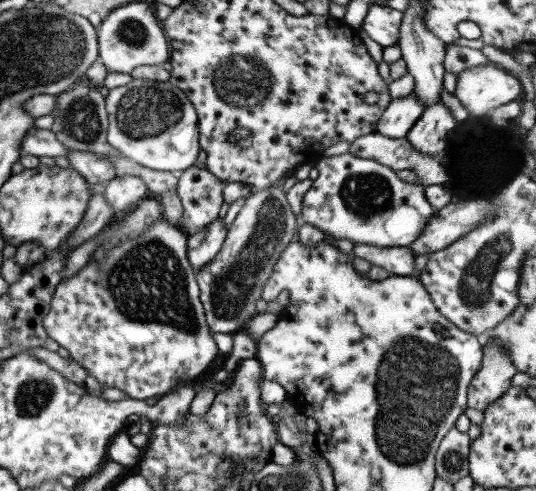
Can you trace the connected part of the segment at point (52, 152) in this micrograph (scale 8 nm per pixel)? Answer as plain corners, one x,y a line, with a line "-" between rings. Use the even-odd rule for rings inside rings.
34,126
21,143
21,155
35,155
36,157
67,157
68,147
58,141
52,130

